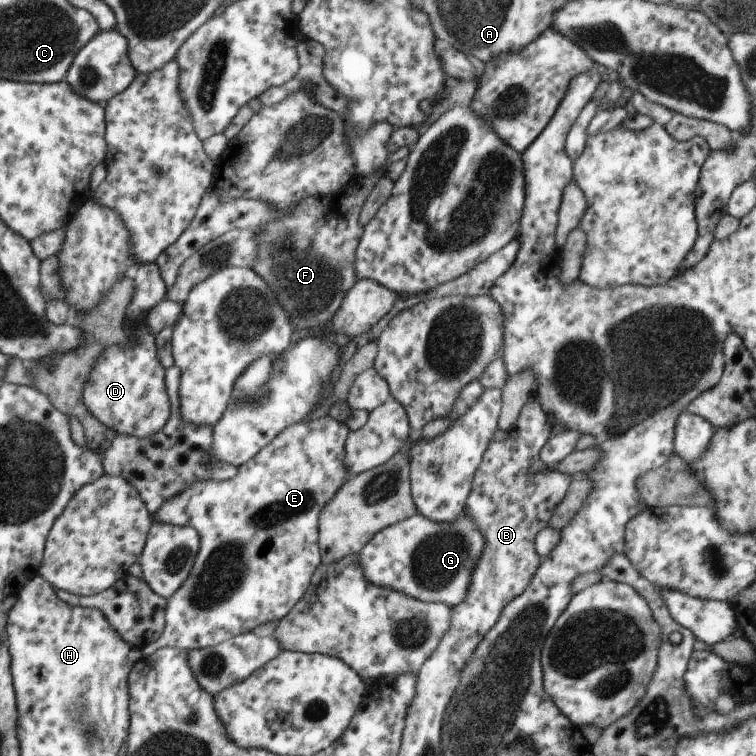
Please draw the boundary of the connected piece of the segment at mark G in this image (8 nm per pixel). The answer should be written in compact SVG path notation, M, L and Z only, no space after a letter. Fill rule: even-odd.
M465 512L454 522L438 523L414 514L376 533L359 552L369 583L403 592L422 602L460 604L469 591L471 572L485 548L485 539Z

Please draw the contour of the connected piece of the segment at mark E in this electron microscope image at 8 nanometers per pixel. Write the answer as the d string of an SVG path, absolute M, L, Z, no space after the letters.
M330 416L322 417L318 420L304 420L303 422L290 425L280 434L271 438L270 444L267 444L261 451L241 464L237 468L237 473L228 480L217 481L214 479L201 480L188 485L181 493L174 495L172 498L166 499L163 505L151 514L151 524L164 523L178 526L190 525L200 537L199 551L185 582L182 583L180 590L167 600L165 608L165 629L162 631L160 638L143 648L144 654L147 656L155 653L162 647L174 647L183 651L192 649L201 649L211 647L225 640L230 640L233 636L244 633L250 633L256 626L264 624L264 622L274 622L274 620L283 619L294 607L295 604L304 596L306 589L309 587L314 571L317 570L321 563L321 552L319 549L319 516L322 507L334 498L336 491L342 488L343 484L350 478L349 469L345 467L345 442L349 435L349 427L344 423L339 423Z

